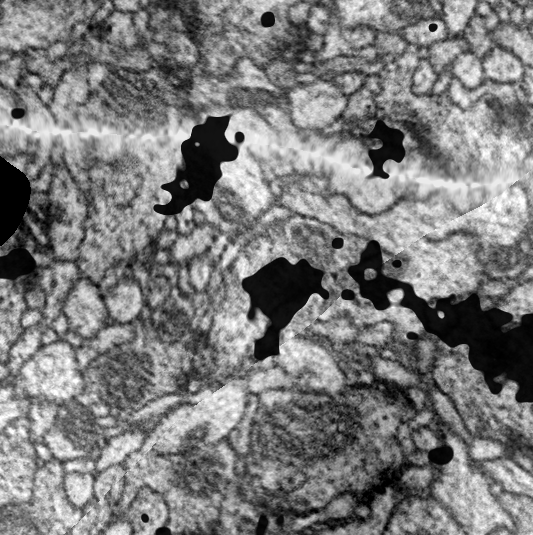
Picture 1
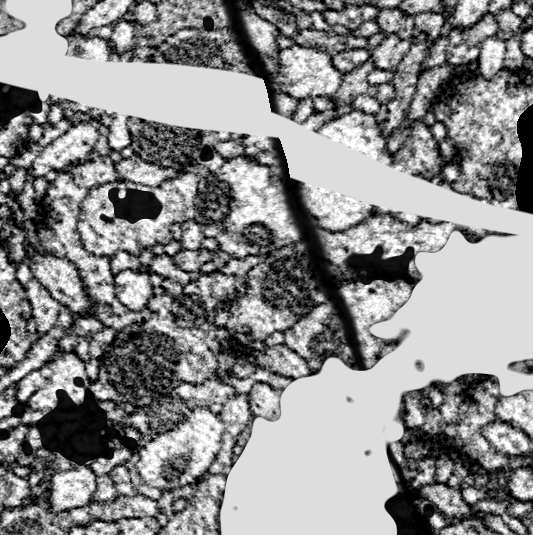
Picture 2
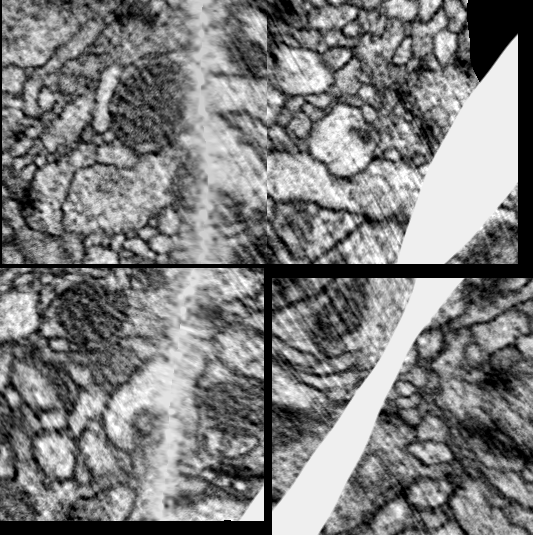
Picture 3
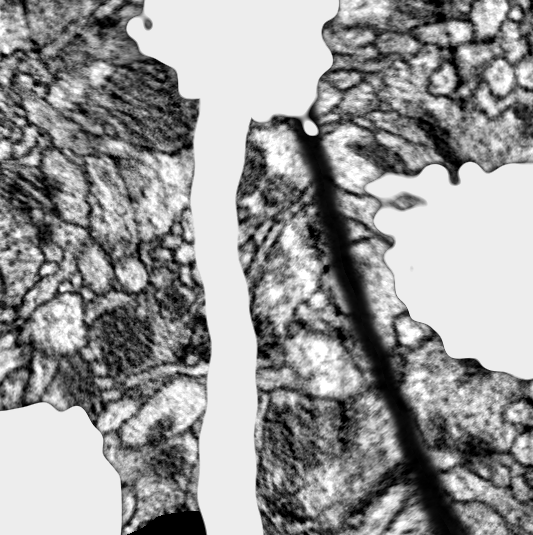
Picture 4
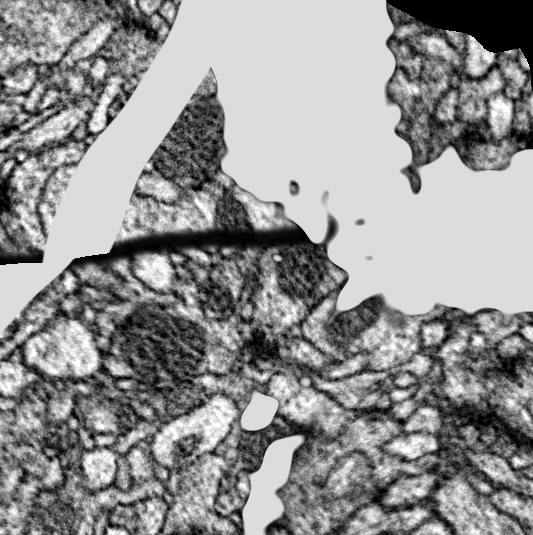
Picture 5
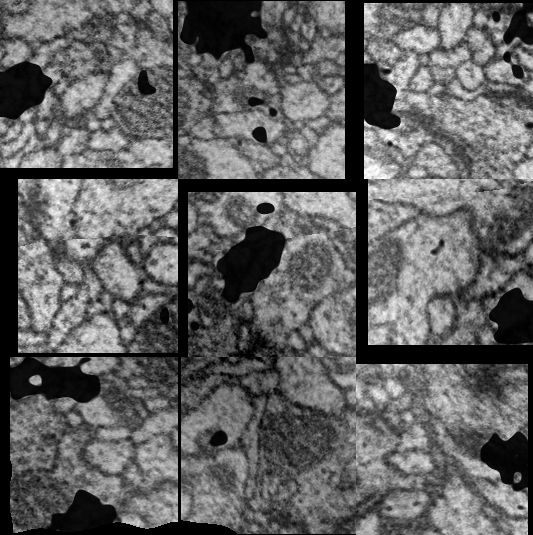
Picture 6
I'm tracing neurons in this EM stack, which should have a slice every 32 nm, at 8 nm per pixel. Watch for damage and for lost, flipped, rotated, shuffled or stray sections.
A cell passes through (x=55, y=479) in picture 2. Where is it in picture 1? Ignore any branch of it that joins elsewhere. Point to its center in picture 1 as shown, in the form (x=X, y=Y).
(x=79, y=489)

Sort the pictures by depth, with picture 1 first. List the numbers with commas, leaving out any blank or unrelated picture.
1, 4, 6, 3, 5, 2

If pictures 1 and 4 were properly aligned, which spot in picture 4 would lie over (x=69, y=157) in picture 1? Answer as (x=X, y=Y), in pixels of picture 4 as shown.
(x=59, y=143)

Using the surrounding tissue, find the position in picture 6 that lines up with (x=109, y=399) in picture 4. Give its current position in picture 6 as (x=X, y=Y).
(x=155, y=407)

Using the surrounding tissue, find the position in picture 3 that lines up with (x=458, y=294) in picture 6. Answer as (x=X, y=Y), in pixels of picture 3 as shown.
(x=447, y=325)

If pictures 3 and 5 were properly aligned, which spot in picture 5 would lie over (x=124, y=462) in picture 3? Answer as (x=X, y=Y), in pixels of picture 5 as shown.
(x=161, y=475)

